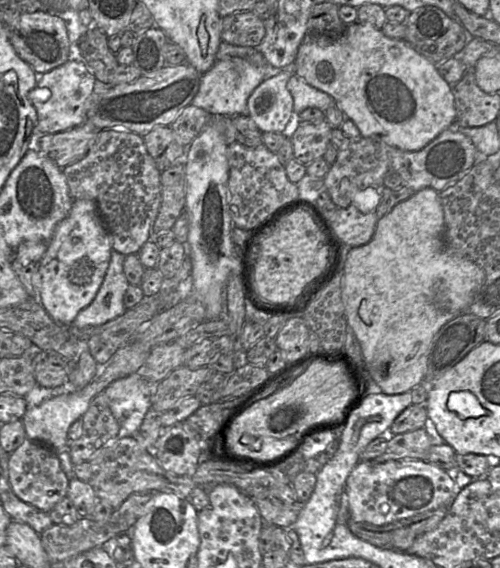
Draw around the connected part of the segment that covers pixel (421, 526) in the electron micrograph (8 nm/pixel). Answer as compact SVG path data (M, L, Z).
M449 506L425 512L385 526L349 519L347 526L357 538L381 549L406 552L419 536L433 530L447 515Z

